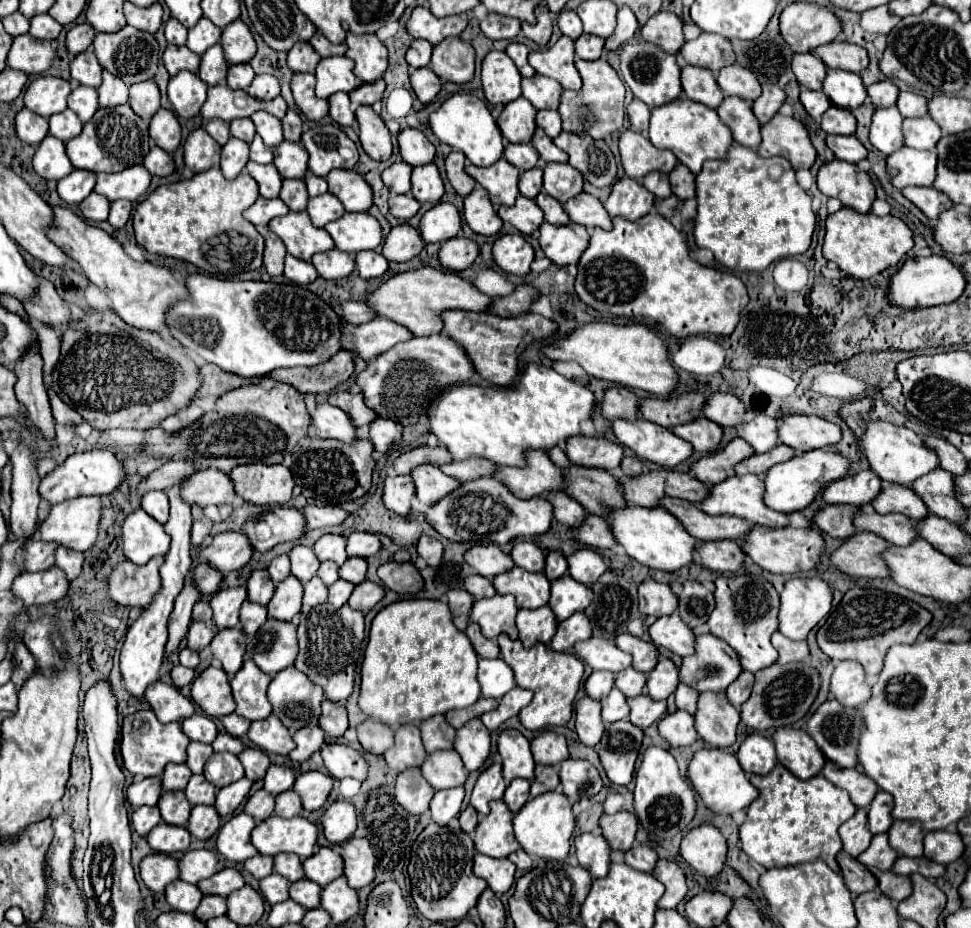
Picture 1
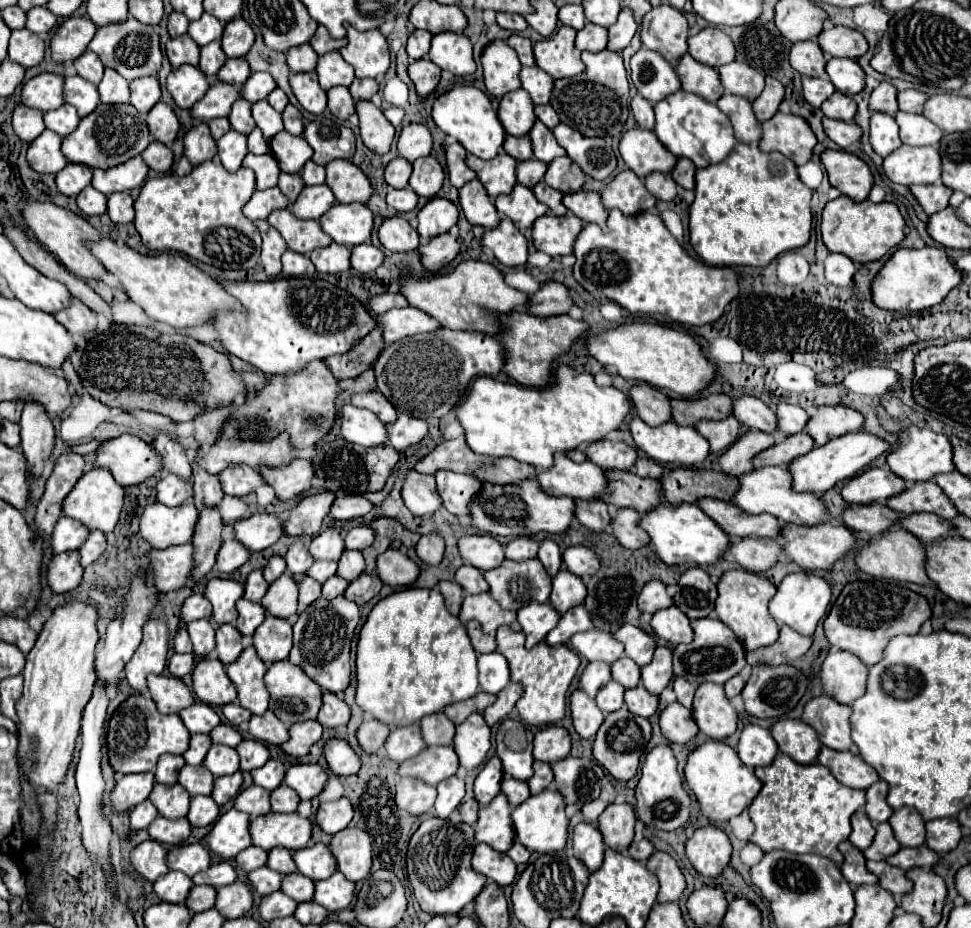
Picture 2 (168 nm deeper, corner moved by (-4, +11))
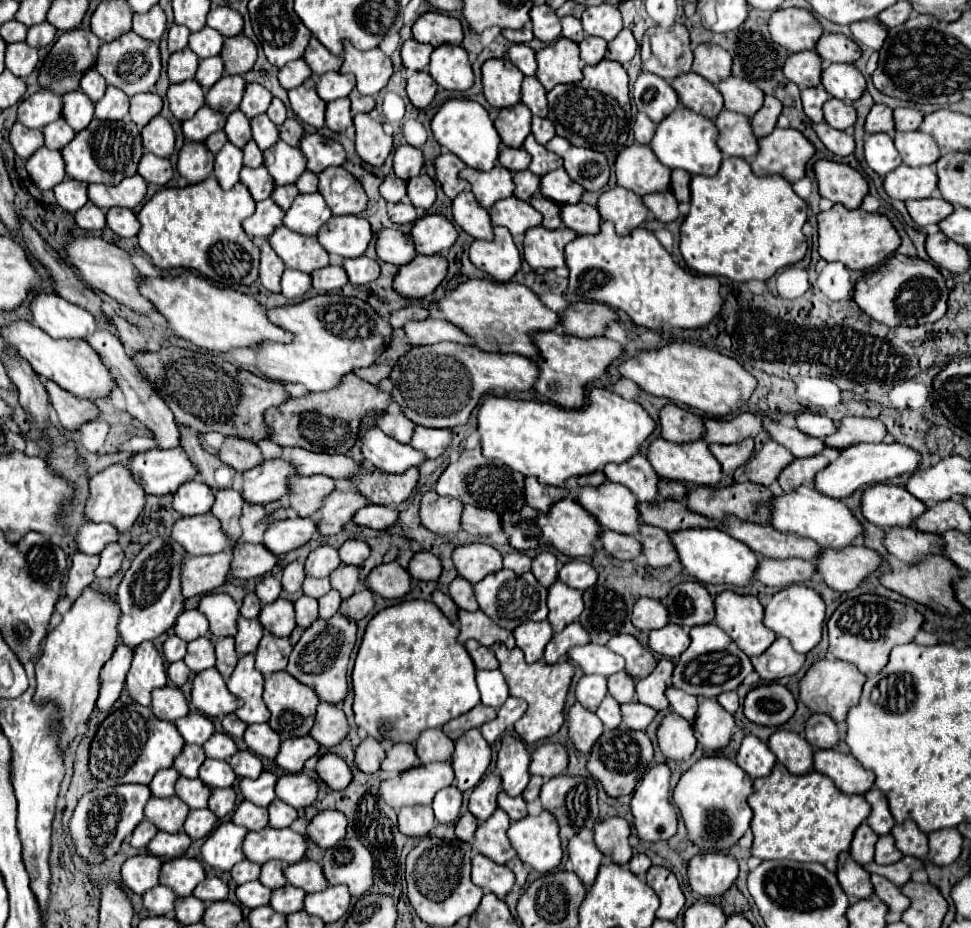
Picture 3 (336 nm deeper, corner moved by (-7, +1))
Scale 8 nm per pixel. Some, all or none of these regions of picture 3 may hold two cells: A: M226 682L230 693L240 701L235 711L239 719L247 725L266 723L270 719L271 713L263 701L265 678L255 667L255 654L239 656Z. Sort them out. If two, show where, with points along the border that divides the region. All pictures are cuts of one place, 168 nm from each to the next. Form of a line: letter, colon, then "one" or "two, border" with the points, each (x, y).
A: one

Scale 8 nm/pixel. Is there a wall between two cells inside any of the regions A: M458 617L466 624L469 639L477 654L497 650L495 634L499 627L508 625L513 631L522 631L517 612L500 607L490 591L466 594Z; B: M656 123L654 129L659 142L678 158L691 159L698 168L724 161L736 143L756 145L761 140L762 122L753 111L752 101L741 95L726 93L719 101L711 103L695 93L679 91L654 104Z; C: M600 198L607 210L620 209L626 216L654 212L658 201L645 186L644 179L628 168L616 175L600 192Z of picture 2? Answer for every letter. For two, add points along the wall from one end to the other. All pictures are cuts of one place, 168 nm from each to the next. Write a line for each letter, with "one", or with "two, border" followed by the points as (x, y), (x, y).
A: two, border (466, 624), (473, 618), (485, 632), (494, 635)
B: two, border (716, 103), (716, 106), (730, 121), (734, 130), (733, 134), (738, 141)
C: one

